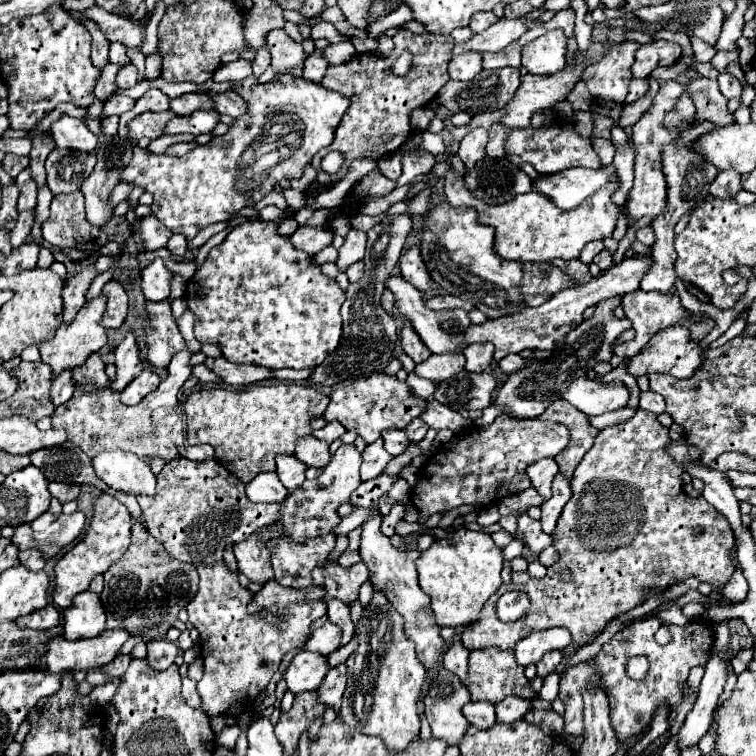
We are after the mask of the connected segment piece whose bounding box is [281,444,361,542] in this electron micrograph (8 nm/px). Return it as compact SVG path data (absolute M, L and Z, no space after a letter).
M341 444L339 450L331 456L331 462L325 466L325 472L317 480L305 480L305 484L297 490L293 490L283 508L281 508L281 522L285 526L283 536L301 542L305 538L325 536L329 534L341 520L337 514L337 508L345 502L349 502L349 496L359 488L359 466L361 466L361 454L353 444Z

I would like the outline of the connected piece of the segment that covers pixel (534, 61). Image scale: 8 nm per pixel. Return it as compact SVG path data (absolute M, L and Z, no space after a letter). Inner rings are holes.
M553 30L523 48L521 64L529 74L555 74L565 66L565 52L567 42L563 32Z

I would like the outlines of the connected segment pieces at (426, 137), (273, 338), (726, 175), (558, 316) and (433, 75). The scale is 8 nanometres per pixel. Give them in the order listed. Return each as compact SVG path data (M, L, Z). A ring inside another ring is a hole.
M423 132L421 136L423 136L423 148L425 148L427 152L431 152L433 156L437 156L437 154L443 154L443 152L445 152L445 144L443 144L443 140L441 140L441 136L439 136L439 134Z
M261 220L261 222L245 222L245 224L235 226L219 246L211 248L207 260L197 268L191 282L187 282L183 298L187 302L187 308L195 314L195 338L201 344L217 344L219 350L223 352L223 358L233 362L233 364L257 364L257 366L265 366L265 368L295 368L295 370L315 368L337 348L337 344L341 340L341 314L339 314L339 310L341 310L341 304L345 302L345 292L339 288L335 278L329 278L327 274L321 272L319 266L311 264L309 254L295 250L293 244L289 242L289 238L279 236L275 222Z
M733 170L719 172L711 184L711 196L715 198L733 198L739 190L741 190L741 174L737 176L737 172Z
M649 256L625 258L619 266L609 268L605 276L599 276L599 278L587 282L587 284L581 284L581 286L561 290L537 308L525 308L525 312L517 312L517 316L503 316L503 318L497 318L497 320L487 320L483 324L472 324L465 330L463 346L491 342L495 346L495 352L493 352L495 360L501 360L503 356L507 356L511 352L517 354L525 348L553 350L553 348L563 344L569 330L573 330L581 324L585 308L595 306L597 302L601 302L605 298L613 298L615 294L627 294L627 292L639 290L641 276L645 276L645 272L649 270L649 264L653 264L653 258L649 258Z
M399 30L393 36L393 42L395 42L395 50L391 56L387 56L387 58L379 58L375 54L355 56L353 60L343 62L339 66L329 66L325 78L321 80L321 84L325 88L341 92L343 96L347 96L351 100L351 106L347 108L347 112L335 132L333 144L329 146L329 150L323 148L321 154L317 158L313 158L313 162L311 162L311 166L319 172L317 182L323 184L321 188L331 188L333 184L337 184L345 176L349 164L355 158L363 158L363 156L381 158L385 154L397 152L411 134L411 128L409 128L411 112L415 108L427 106L437 96L441 86L449 80L447 64L451 60L451 50L455 46L455 40L451 36L435 36L435 34L427 34L427 32L413 34L409 30ZM403 50L409 50L413 54L413 62L405 76L395 76L395 74L391 74L391 66ZM333 150L337 150L345 156L345 162L339 168L339 176L337 174L331 176L321 170L321 160Z

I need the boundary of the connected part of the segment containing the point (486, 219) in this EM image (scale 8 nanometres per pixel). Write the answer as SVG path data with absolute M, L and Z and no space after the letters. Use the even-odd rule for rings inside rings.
M449 168L449 176L445 176L445 196L451 206L471 206L477 210L477 222L485 226L495 228L495 252L503 260L515 260L515 262L549 262L555 258L571 260L579 258L585 244L591 240L601 240L611 236L615 230L619 208L611 202L611 194L617 188L601 188L597 196L591 196L581 204L581 208L561 210L551 204L549 198L541 196L539 192L529 192L515 196L513 200L491 206L481 200L475 200L475 196L465 188L463 176L457 174L453 168Z

